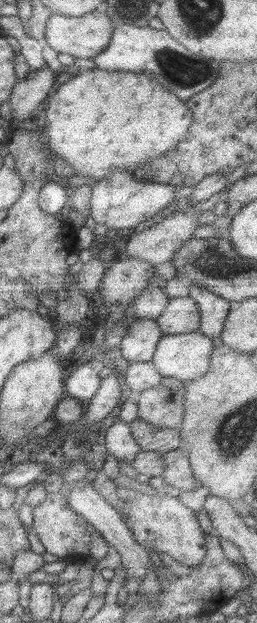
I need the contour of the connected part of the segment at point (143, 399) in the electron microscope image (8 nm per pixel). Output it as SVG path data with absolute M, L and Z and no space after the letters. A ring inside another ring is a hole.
M164 378L156 386L147 388L134 396L137 406L137 417L157 430L165 428L177 428L183 415L183 396L185 390L181 381L171 378Z

